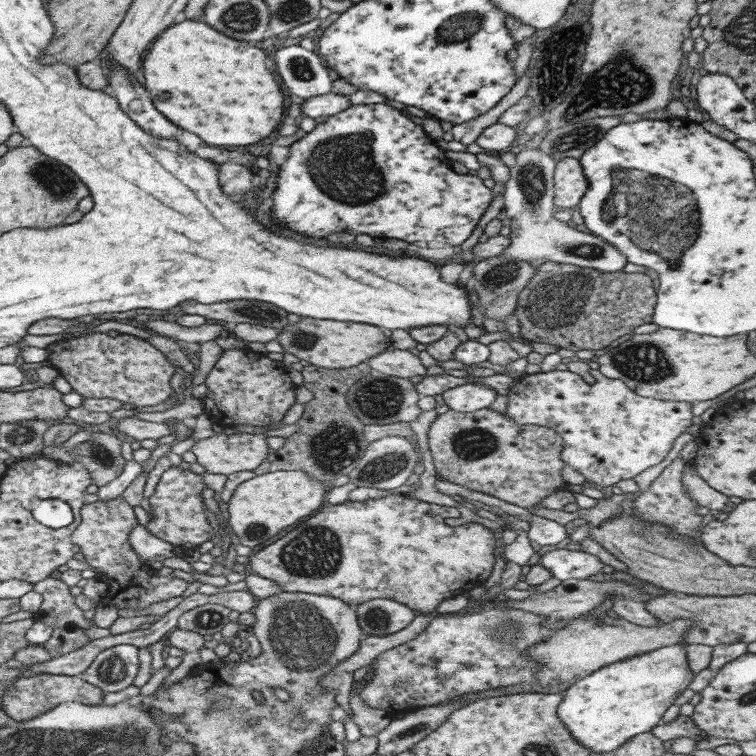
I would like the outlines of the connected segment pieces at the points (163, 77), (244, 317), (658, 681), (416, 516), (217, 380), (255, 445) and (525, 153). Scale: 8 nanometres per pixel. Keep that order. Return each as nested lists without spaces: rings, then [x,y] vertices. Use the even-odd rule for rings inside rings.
[[[184,20],[183,22],[177,23],[175,26],[172,26],[165,31],[162,31],[162,34],[156,38],[152,48],[150,48],[149,54],[144,59],[144,77],[145,88],[150,90],[149,96],[152,96],[152,100],[156,100],[156,110],[160,110],[172,124],[176,124],[178,128],[184,128],[188,132],[194,132],[196,136],[200,136],[206,144],[212,144],[212,146],[252,146],[260,140],[264,140],[266,136],[270,136],[270,132],[276,132],[282,118],[284,118],[284,92],[282,92],[282,86],[280,82],[276,80],[276,74],[268,68],[268,56],[264,48],[257,48],[256,45],[250,44],[247,41],[235,40],[234,38],[229,38],[224,34],[221,34],[220,31],[214,30],[208,24],[198,20]]]
[[[194,300],[179,305],[184,314],[204,316],[206,319],[224,320],[232,326],[238,323],[262,324],[279,331],[288,326],[288,312],[266,302],[252,300],[232,300],[232,302],[216,302],[200,304]]]
[[[672,644],[606,665],[564,692],[556,708],[558,718],[590,752],[615,752],[630,738],[658,725],[665,710],[690,686],[694,672],[686,655],[685,644]]]
[[[404,493],[364,501],[346,500],[333,502],[333,505],[329,503],[320,508],[318,516],[314,514],[280,540],[250,555],[248,570],[274,580],[285,592],[328,595],[353,606],[368,600],[388,598],[405,604],[418,613],[430,613],[443,600],[462,595],[484,584],[494,569],[494,532],[476,522],[460,526],[446,524],[450,518],[458,516],[460,511],[456,508],[436,504],[432,506],[432,503],[406,497]]]
[[[248,348],[222,351],[208,373],[205,384],[208,389],[202,398],[204,413],[210,416],[213,424],[224,427],[237,424],[269,426],[278,423],[296,402],[296,385],[288,375],[288,367]]]
[[[224,432],[201,439],[191,451],[196,462],[208,473],[232,474],[240,470],[257,469],[270,454],[264,433],[238,433],[225,435]]]
[[[539,147],[524,149],[515,156],[516,164],[509,168],[510,179],[506,183],[503,207],[512,224],[509,234],[511,240],[510,246],[500,256],[506,256],[510,261],[531,263],[534,260],[544,260],[592,268],[606,273],[622,271],[628,264],[628,259],[612,243],[580,227],[575,229],[560,226],[560,221],[554,217],[553,175],[557,161]]]

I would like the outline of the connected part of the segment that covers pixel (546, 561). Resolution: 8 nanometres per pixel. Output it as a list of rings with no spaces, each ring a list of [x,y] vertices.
[[[566,548],[552,550],[543,556],[538,556],[535,562],[544,566],[553,575],[553,578],[560,581],[588,579],[602,572],[605,566],[605,563],[592,554]]]

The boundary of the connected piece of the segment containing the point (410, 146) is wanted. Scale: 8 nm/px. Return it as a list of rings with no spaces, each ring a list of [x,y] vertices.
[[[385,103],[353,105],[338,114],[328,116],[327,120],[323,123],[318,123],[310,134],[306,133],[302,140],[296,140],[289,146],[289,152],[288,160],[280,168],[277,178],[277,187],[274,190],[274,196],[272,196],[274,198],[272,212],[274,212],[276,220],[278,220],[278,224],[288,226],[290,230],[302,232],[304,236],[320,238],[320,236],[328,236],[330,232],[346,230],[346,232],[352,232],[352,234],[358,232],[358,234],[406,240],[406,242],[410,242],[412,248],[459,247],[476,230],[482,214],[488,210],[488,206],[490,206],[490,202],[494,198],[492,189],[487,187],[484,181],[478,178],[475,173],[460,176],[460,174],[452,171],[446,152],[424,131],[422,126],[414,123],[410,118],[402,114],[400,110],[396,110],[396,108],[392,108],[392,106],[388,106]]]

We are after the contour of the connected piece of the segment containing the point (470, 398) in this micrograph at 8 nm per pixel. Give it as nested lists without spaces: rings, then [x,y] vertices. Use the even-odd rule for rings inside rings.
[[[468,383],[446,390],[442,393],[444,404],[456,412],[474,412],[488,408],[498,393],[482,383]]]

